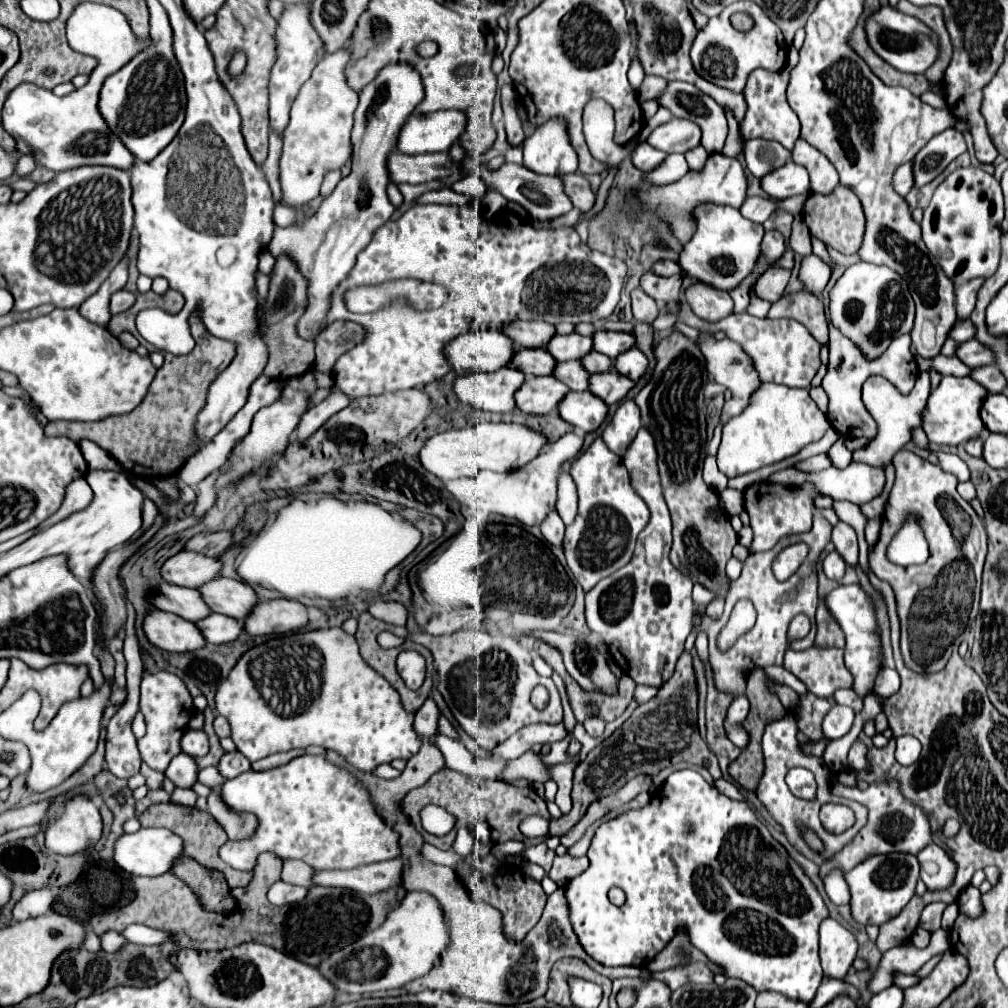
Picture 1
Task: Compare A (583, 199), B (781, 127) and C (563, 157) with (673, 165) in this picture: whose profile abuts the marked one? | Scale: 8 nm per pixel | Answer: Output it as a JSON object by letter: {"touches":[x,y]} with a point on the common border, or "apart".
{"A":"apart","B":"apart","C":"apart"}

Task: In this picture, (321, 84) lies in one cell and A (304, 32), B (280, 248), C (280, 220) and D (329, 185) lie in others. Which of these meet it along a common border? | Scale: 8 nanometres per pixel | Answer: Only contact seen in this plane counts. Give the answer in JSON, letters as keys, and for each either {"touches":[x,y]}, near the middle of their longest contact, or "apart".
{"A":{"touches":[297,95]},"B":{"touches":[353,125]},"C":{"touches":[287,206]},"D":{"touches":[324,178]}}

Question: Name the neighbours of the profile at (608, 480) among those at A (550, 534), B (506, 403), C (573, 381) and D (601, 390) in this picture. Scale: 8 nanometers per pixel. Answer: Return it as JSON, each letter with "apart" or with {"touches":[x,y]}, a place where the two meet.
{"A":{"touches":[563,535]},"B":"apart","C":"apart","D":"apart"}

